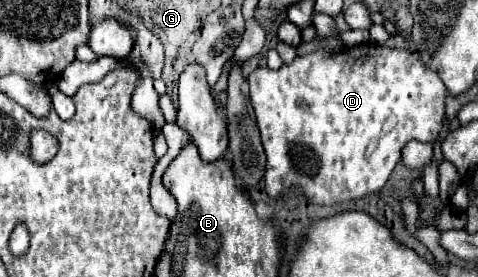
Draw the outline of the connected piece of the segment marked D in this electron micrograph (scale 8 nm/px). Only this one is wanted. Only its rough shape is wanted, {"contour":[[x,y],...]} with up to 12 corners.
{"contour":[[380,44],[258,66],[266,192],[376,194],[446,86]]}

